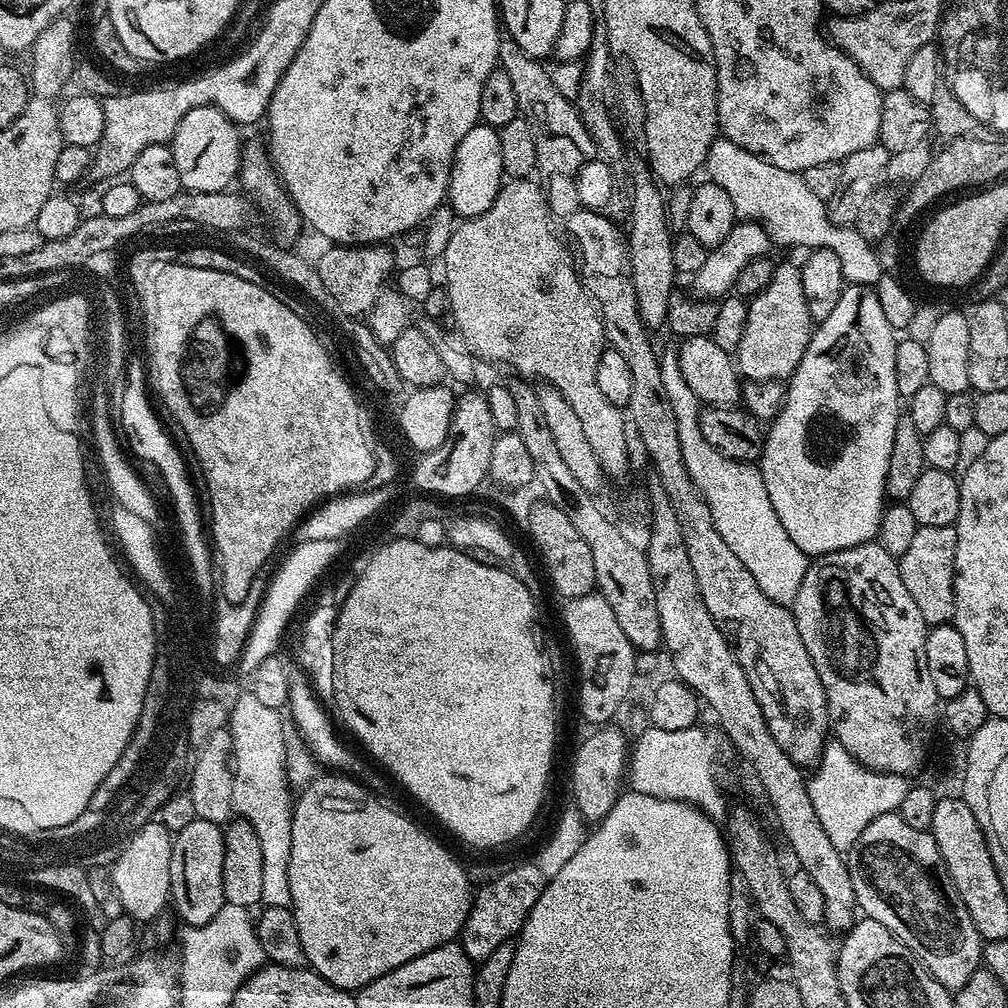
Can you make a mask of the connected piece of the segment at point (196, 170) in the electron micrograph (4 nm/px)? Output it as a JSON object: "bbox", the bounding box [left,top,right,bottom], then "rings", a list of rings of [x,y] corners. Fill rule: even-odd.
{"bbox":[170,108,242,192],"rings":[[[195,108],[182,118],[170,141],[178,165],[180,186],[186,192],[223,192],[237,179],[242,163],[241,129],[217,108]]]}

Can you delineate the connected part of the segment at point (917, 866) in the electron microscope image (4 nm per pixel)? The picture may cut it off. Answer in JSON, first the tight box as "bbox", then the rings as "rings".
{"bbox":[846,812,982,990],"rings":[[[887,812],[874,818],[874,822],[862,830],[858,842],[847,853],[846,861],[859,911],[869,920],[882,922],[882,926],[886,926],[886,930],[890,930],[913,952],[943,988],[955,990],[966,986],[966,982],[970,982],[970,974],[981,967],[982,941],[970,918],[970,910],[966,910],[946,870],[946,862],[931,831],[914,830],[914,826],[902,822],[896,812]]]}

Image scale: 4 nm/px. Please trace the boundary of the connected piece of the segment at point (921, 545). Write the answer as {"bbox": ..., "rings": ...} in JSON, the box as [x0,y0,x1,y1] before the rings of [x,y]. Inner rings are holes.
{"bbox":[898,526,956,626],"rings":[[[953,526],[917,527],[906,554],[898,558],[902,586],[914,598],[924,623],[929,626],[955,621],[954,614],[954,550],[956,529]]]}

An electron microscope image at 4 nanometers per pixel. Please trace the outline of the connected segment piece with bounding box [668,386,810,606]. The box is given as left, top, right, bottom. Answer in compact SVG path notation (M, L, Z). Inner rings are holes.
M683 386L673 387L668 397L678 422L678 446L682 446L682 462L686 462L686 470L694 486L707 502L718 534L726 538L726 546L730 546L730 550L742 558L742 566L754 574L758 586L762 586L771 600L785 606L792 605L810 560L802 549L794 546L790 534L786 534L782 522L778 522L778 514L774 514L774 506L766 494L759 467L743 460L726 458L714 450L706 438L702 438L702 402L694 390Z

